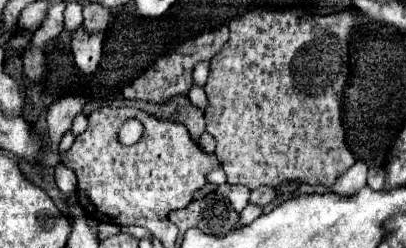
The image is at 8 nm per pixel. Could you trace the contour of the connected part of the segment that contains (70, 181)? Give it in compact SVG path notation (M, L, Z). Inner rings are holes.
M58 160L58 164L56 164L54 178L56 178L56 184L62 192L74 192L76 190L76 172L72 168L64 166L62 160Z

